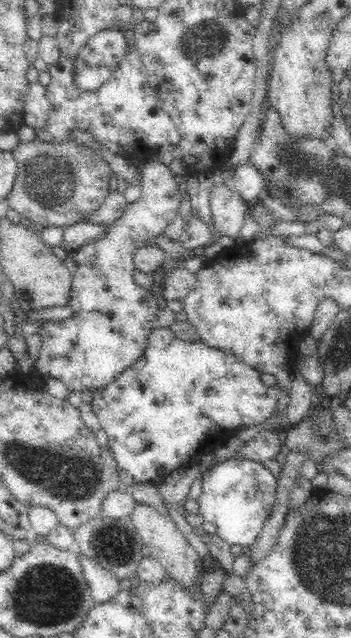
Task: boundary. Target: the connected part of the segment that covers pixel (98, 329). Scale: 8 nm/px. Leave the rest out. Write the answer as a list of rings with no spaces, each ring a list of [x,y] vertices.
[[[155,155],[138,163],[142,193],[128,205],[126,213],[112,223],[112,229],[98,241],[69,251],[64,264],[74,274],[70,303],[74,314],[63,320],[44,322],[38,329],[42,347],[37,371],[62,381],[68,391],[78,393],[104,387],[125,367],[133,364],[152,331],[150,319],[159,308],[151,290],[136,284],[132,253],[164,230],[178,215],[181,194],[171,167]]]

